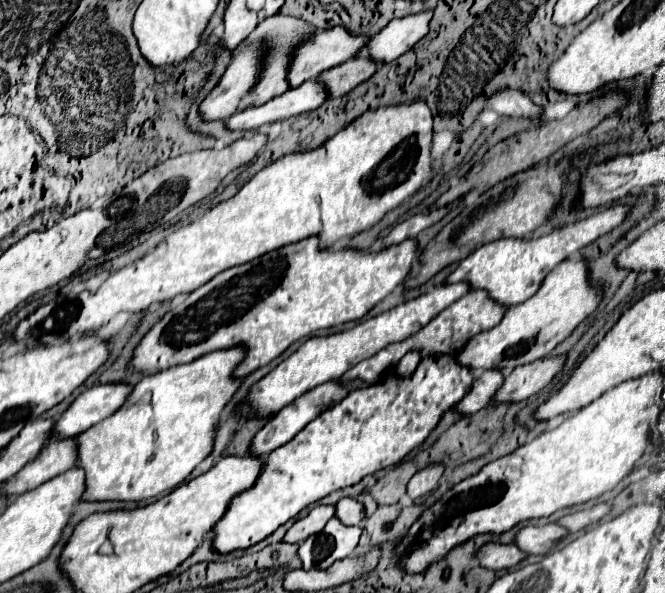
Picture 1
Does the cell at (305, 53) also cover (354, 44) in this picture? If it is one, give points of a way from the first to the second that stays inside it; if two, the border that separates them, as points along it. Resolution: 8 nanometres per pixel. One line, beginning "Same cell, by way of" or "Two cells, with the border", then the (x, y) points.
Same cell, by way of (329, 52)

